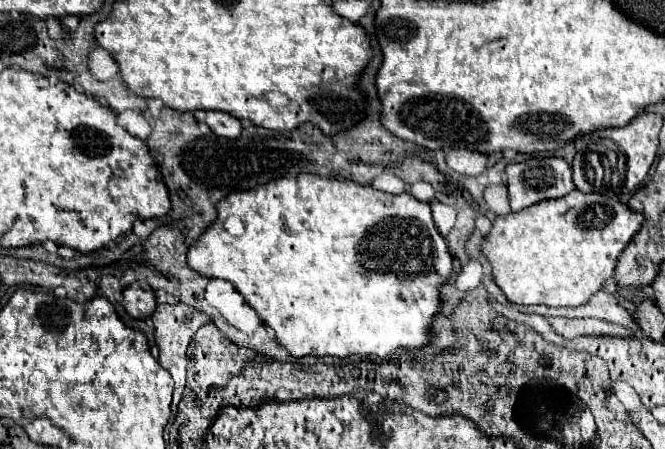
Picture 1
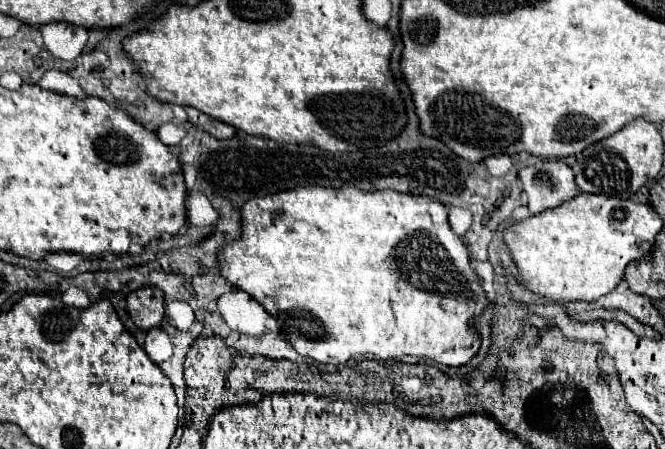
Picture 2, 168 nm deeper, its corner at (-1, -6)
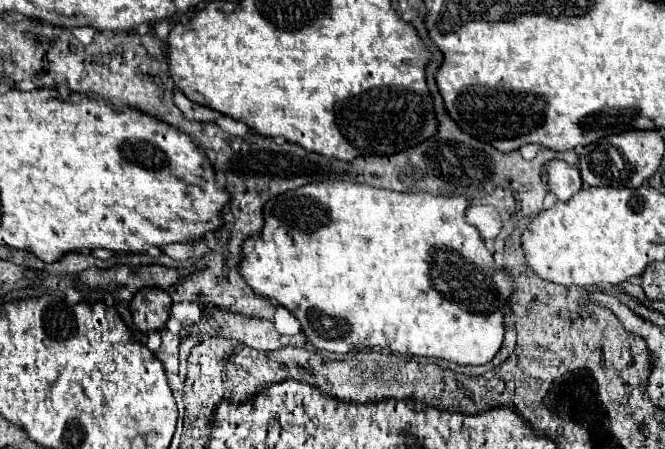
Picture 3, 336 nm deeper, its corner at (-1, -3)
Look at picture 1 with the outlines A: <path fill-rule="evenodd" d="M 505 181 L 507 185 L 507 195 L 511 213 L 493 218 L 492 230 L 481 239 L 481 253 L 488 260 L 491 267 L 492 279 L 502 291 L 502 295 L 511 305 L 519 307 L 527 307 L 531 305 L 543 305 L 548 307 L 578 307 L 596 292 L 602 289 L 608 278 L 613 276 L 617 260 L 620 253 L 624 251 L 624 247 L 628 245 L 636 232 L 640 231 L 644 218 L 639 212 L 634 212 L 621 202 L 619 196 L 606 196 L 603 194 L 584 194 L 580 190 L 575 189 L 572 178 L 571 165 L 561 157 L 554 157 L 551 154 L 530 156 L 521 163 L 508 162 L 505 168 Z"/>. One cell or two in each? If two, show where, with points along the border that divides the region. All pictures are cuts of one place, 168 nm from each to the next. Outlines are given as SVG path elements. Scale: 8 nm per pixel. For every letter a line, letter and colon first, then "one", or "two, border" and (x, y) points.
A: two, border (575, 189), (560, 197), (538, 201), (525, 208), (511, 212)

